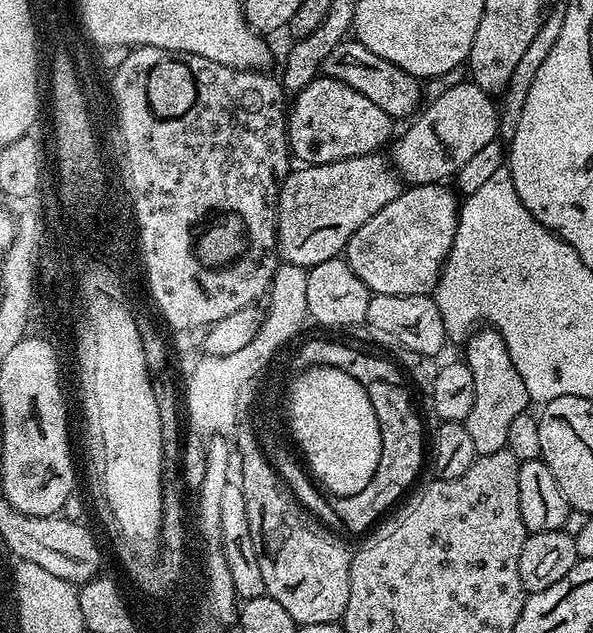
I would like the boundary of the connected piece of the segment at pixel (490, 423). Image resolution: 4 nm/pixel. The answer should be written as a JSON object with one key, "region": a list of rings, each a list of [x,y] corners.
{"region":[[[491,326],[481,327],[468,337],[466,347],[466,363],[470,366],[470,374],[474,374],[474,410],[470,410],[463,423],[466,430],[470,430],[476,455],[485,456],[507,448],[510,426],[518,414],[529,411],[530,401],[522,374],[514,370],[514,358],[510,358],[510,350],[506,350],[506,342],[500,332]]]}

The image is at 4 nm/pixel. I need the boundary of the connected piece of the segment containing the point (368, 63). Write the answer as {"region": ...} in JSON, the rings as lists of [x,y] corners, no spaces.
{"region":[[[355,38],[344,40],[338,46],[334,46],[330,54],[326,54],[322,72],[323,75],[350,86],[352,90],[358,90],[358,94],[366,94],[366,98],[370,98],[370,102],[374,102],[374,106],[378,106],[378,110],[392,117],[393,121],[400,122],[404,119],[407,121],[421,111],[421,81],[406,70],[394,66],[394,62],[386,62],[386,58],[378,58],[374,50],[366,50],[366,46],[362,46]]]}

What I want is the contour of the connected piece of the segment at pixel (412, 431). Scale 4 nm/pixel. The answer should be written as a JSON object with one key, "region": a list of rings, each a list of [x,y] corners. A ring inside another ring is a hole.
{"region":[[[378,381],[370,382],[366,387],[370,406],[374,406],[374,418],[378,418],[378,430],[382,438],[378,470],[374,470],[374,478],[366,482],[366,490],[358,490],[358,494],[353,496],[332,496],[330,500],[341,525],[361,534],[367,533],[385,513],[395,509],[405,499],[406,493],[417,483],[415,480],[420,467],[423,464],[425,467],[426,464],[424,424],[412,405],[412,396],[405,389],[405,385]]]}

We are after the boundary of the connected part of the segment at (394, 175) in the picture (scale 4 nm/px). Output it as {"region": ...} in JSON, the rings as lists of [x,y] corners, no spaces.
{"region":[[[384,154],[355,156],[329,164],[305,164],[289,171],[280,185],[280,199],[276,202],[276,247],[284,264],[310,269],[327,260],[335,260],[347,249],[348,239],[359,230],[382,206],[394,202],[402,191],[400,173]]]}

